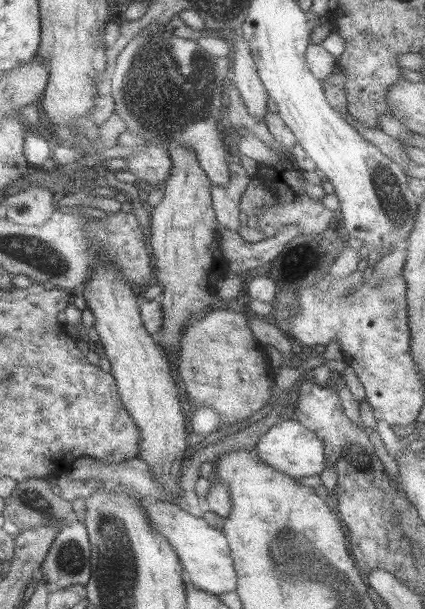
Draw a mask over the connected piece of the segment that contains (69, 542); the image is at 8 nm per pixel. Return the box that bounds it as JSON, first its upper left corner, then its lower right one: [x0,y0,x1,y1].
[41,520,91,590]

